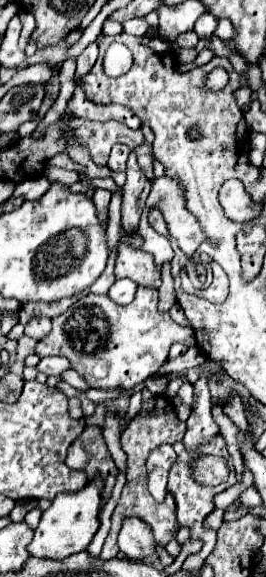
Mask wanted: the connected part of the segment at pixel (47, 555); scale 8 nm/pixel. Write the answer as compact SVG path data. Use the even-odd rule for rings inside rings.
M94 479L76 493L56 495L52 505L42 513L38 527L34 529L34 539L28 545L28 553L38 559L66 559L68 555L86 551L86 547L90 545L92 537L100 527L98 505L102 483L104 483L102 479Z

